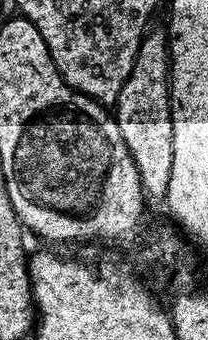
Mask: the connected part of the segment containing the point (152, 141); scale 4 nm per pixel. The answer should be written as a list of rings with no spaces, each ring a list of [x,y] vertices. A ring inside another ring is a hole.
[[[152,28],[141,39],[139,53],[127,81],[113,105],[113,116],[119,125],[119,133],[139,170],[141,188],[146,204],[164,206],[168,200],[171,166],[174,161],[174,123],[170,97],[170,57],[168,32]]]

